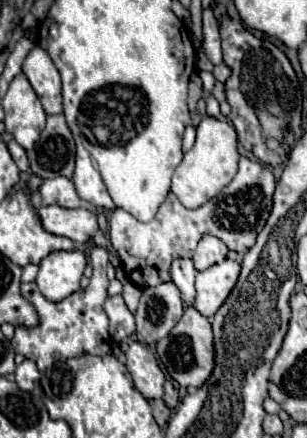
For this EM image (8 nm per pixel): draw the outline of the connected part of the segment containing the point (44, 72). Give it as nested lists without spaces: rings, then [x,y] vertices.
[[[34,47],[24,61],[24,75],[30,85],[38,93],[46,115],[62,113],[62,89],[60,89],[60,73],[54,67],[52,59],[42,47]]]

